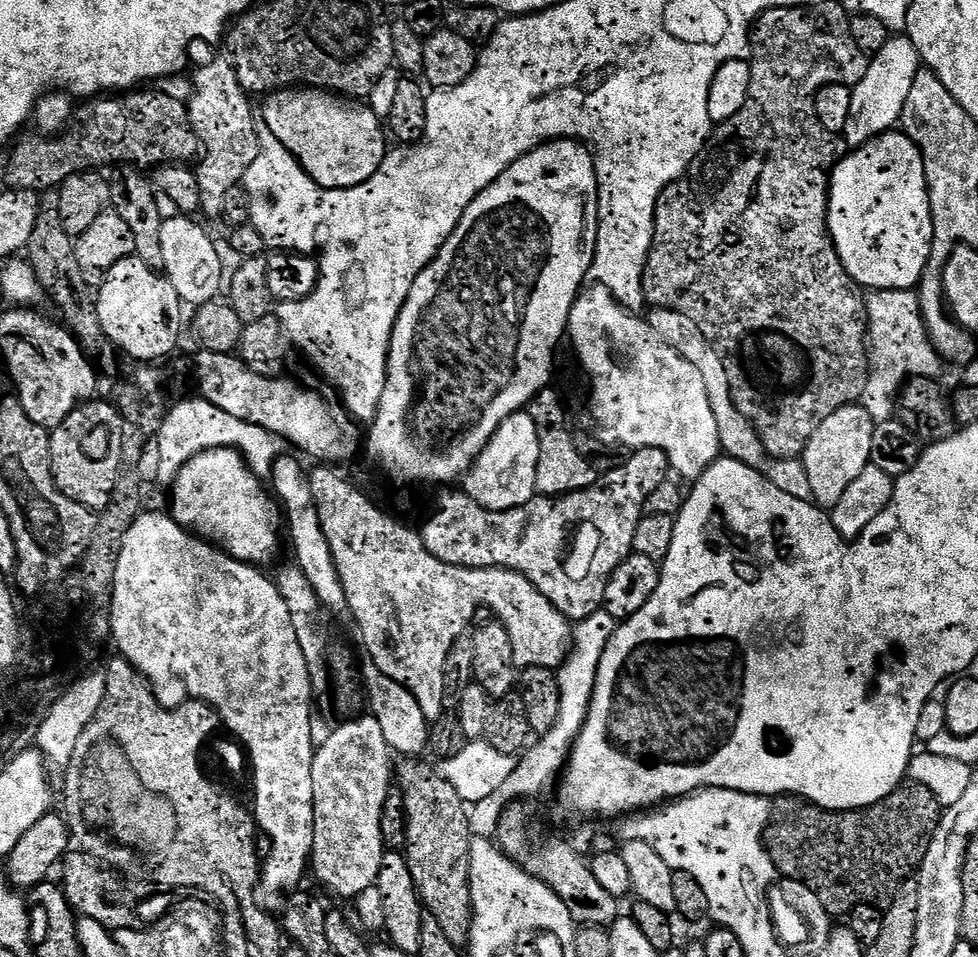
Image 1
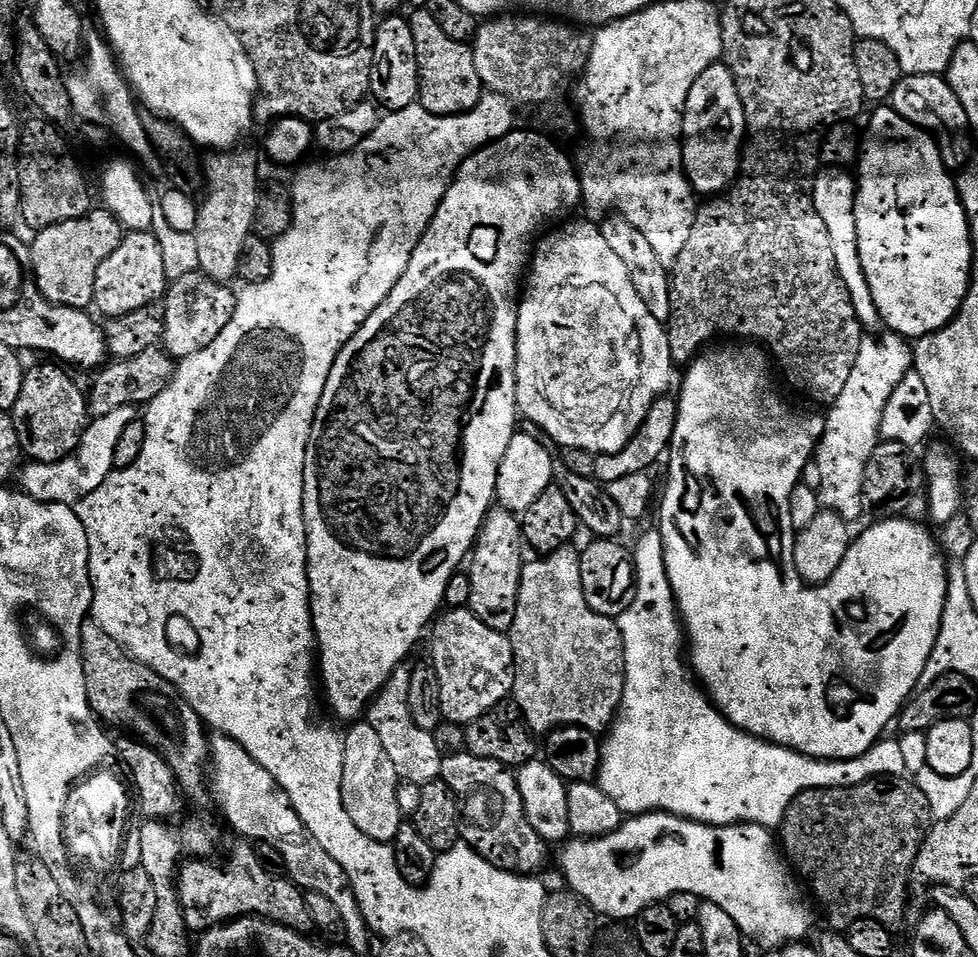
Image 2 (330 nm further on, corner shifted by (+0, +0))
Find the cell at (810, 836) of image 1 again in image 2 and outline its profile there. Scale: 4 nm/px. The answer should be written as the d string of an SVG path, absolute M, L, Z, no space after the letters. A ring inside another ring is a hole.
M881 778L849 788L815 788L800 792L786 810L784 823L778 829L778 840L795 875L806 888L808 883L809 890L824 907L829 929L846 930L854 926L854 922L873 920L882 922L886 930L896 934L904 924L904 911L908 908L912 867L933 823L930 802L916 783L908 778Z

